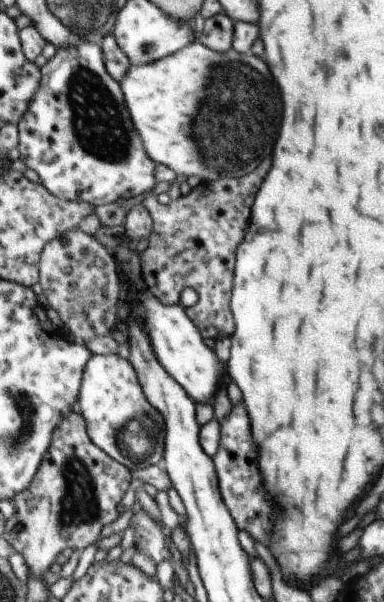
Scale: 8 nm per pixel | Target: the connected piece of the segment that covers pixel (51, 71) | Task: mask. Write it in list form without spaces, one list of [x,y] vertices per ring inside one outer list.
[[[82,40],[76,47],[57,49],[54,58],[41,67],[41,73],[40,88],[17,124],[17,148],[20,159],[38,173],[48,192],[68,201],[89,202],[95,207],[152,193],[158,183],[154,174],[157,164],[149,157],[135,130],[119,82],[106,70],[101,47]]]

